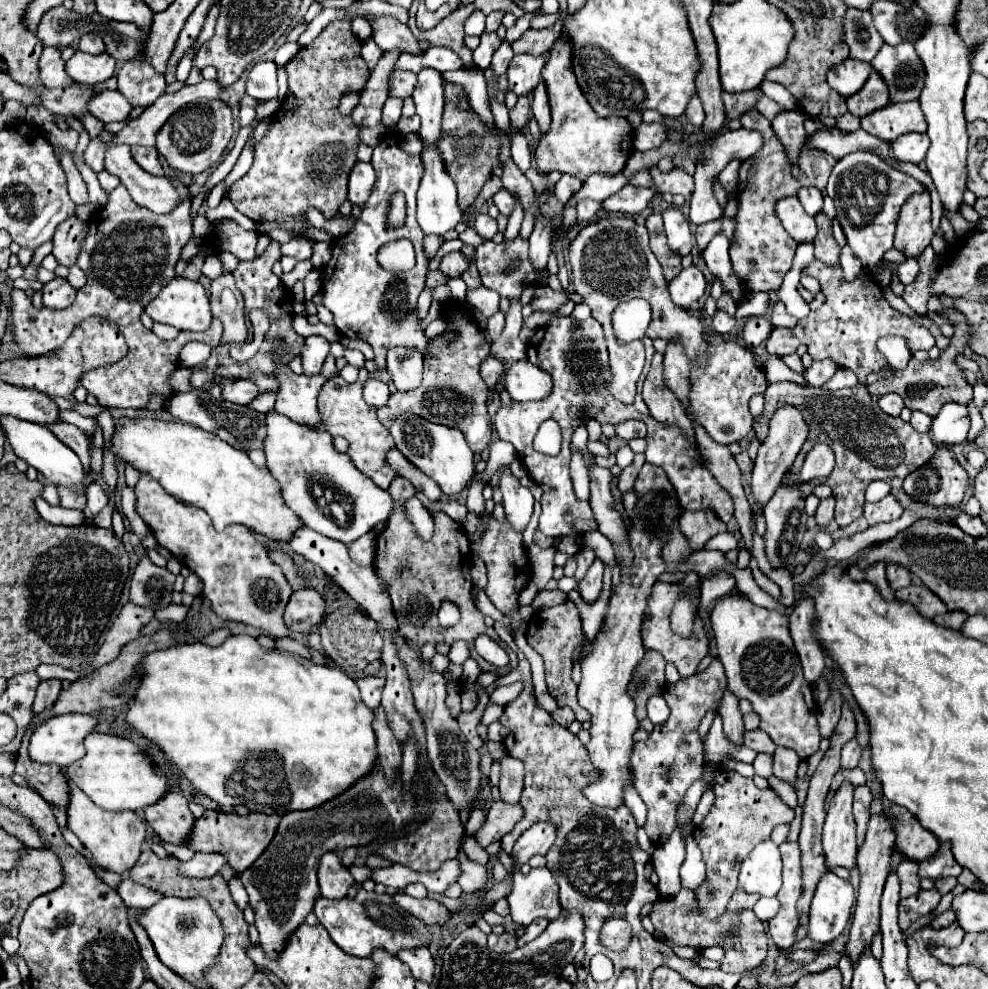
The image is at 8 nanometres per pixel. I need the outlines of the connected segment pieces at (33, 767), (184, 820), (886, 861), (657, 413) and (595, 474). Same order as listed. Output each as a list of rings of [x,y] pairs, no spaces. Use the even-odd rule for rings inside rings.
[[[32,720],[32,724],[28,726],[22,738],[22,746],[18,750],[18,760],[16,760],[16,774],[20,774],[44,800],[48,800],[50,804],[58,808],[66,808],[68,806],[68,784],[64,782],[62,770],[56,764],[36,764],[28,756],[28,740],[36,726],[38,724]]]
[[[168,792],[160,802],[144,808],[144,818],[162,842],[174,846],[188,842],[196,820],[188,810],[188,800],[178,792]]]
[[[876,814],[870,818],[868,822],[868,830],[866,830],[866,840],[858,852],[858,870],[860,870],[860,890],[858,890],[858,902],[856,902],[856,912],[852,918],[852,926],[850,926],[850,936],[846,942],[846,950],[844,956],[850,958],[852,964],[856,964],[856,960],[860,960],[860,952],[864,952],[864,948],[870,950],[874,936],[880,930],[880,896],[884,890],[884,882],[886,876],[890,872],[890,860],[892,860],[892,844],[894,844],[894,832],[890,822],[886,820],[884,814]]]
[[[654,354],[652,358],[652,366],[650,372],[644,380],[644,402],[652,414],[652,418],[656,418],[658,422],[670,426],[676,424],[680,426],[686,436],[694,436],[694,428],[692,428],[692,420],[686,414],[686,408],[682,406],[682,402],[676,398],[676,394],[664,384],[664,364],[662,364],[662,354]]]
[[[595,462],[590,468],[590,489],[589,503],[600,526],[600,532],[612,540],[614,550],[620,558],[620,568],[626,568],[632,564],[632,550],[628,546],[628,534],[622,526],[622,518],[614,508],[614,498],[611,494],[612,474],[609,469],[598,466]]]

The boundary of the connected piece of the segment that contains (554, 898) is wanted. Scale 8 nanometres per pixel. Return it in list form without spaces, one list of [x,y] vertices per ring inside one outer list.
[[[546,866],[532,868],[528,876],[516,872],[508,904],[510,918],[516,924],[532,924],[540,916],[548,916],[550,920],[556,918],[562,908],[558,902],[558,884],[552,872]]]

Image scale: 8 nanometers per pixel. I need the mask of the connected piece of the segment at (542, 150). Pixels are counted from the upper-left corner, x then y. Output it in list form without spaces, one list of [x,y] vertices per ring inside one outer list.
[[[560,34],[554,48],[548,52],[542,80],[548,90],[552,126],[536,148],[538,170],[558,170],[562,174],[576,176],[580,182],[584,182],[590,174],[616,176],[618,172],[622,172],[628,156],[634,152],[634,128],[630,126],[628,118],[596,116],[588,100],[584,100],[584,94],[580,92],[580,86],[576,82],[576,74],[572,74],[572,44],[568,44],[568,38],[564,34]]]

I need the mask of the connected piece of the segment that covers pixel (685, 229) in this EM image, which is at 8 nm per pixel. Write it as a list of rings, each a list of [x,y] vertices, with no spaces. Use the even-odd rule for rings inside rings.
[[[668,208],[662,212],[664,224],[666,224],[666,236],[668,236],[668,246],[676,256],[684,258],[692,250],[692,234],[690,234],[690,224],[686,216],[678,208]]]

